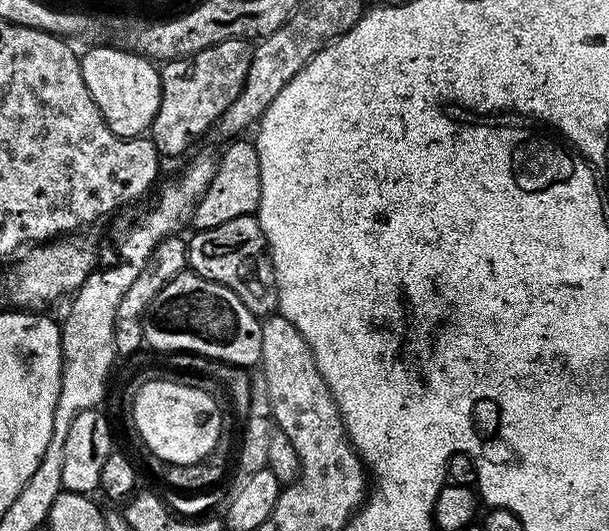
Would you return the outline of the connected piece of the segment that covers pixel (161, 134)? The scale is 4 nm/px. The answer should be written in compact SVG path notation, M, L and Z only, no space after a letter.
M227 40L218 42L206 50L193 56L183 56L177 60L167 61L160 68L162 82L162 102L158 106L158 114L154 114L154 122L150 129L150 139L160 152L161 157L180 156L199 136L204 136L220 119L220 115L238 98L242 86L246 82L246 74L250 74L253 45L246 40Z

